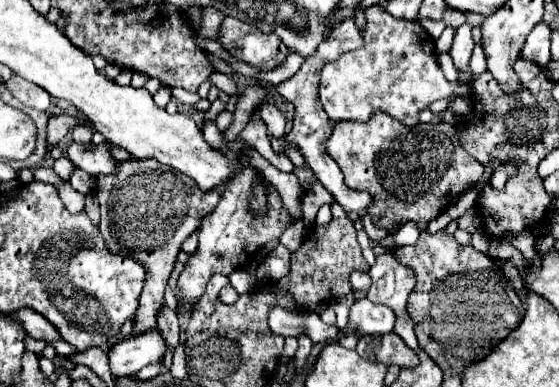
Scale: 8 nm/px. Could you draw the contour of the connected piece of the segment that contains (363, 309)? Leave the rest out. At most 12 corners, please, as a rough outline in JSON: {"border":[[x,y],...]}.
{"border":[[370,299],[350,309],[348,325],[362,335],[394,329],[396,315]]}

